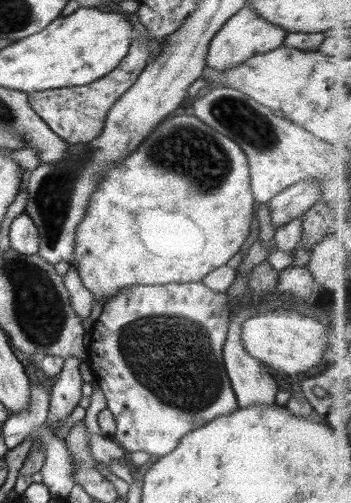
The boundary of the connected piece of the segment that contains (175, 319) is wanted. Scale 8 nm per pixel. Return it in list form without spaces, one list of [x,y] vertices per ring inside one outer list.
[[[201,281],[187,283],[166,283],[163,285],[134,285],[120,290],[112,300],[108,300],[102,308],[102,313],[92,325],[90,343],[87,345],[88,364],[91,371],[104,393],[107,400],[107,409],[114,415],[117,430],[111,436],[128,455],[132,452],[147,452],[153,459],[166,457],[171,454],[180,443],[180,440],[190,432],[204,426],[207,422],[214,420],[224,414],[230,414],[232,410],[239,408],[236,396],[228,378],[223,361],[223,346],[229,330],[229,313],[231,306],[225,293],[214,292],[206,288]]]

